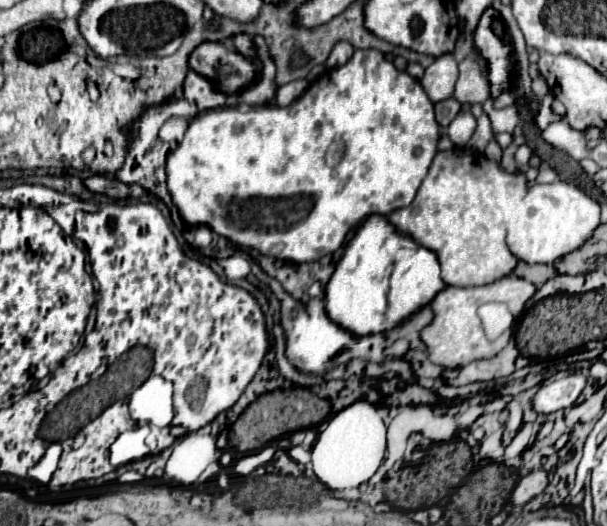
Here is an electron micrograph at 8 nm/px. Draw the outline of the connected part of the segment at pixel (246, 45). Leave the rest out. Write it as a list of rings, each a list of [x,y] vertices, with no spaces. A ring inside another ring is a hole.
[[[240,34],[240,36],[236,36],[232,42],[234,42],[234,46],[236,46],[236,50],[238,50],[240,54],[244,54],[244,56],[250,56],[250,58],[256,58],[254,40],[252,40],[250,36],[246,36],[246,34]]]

